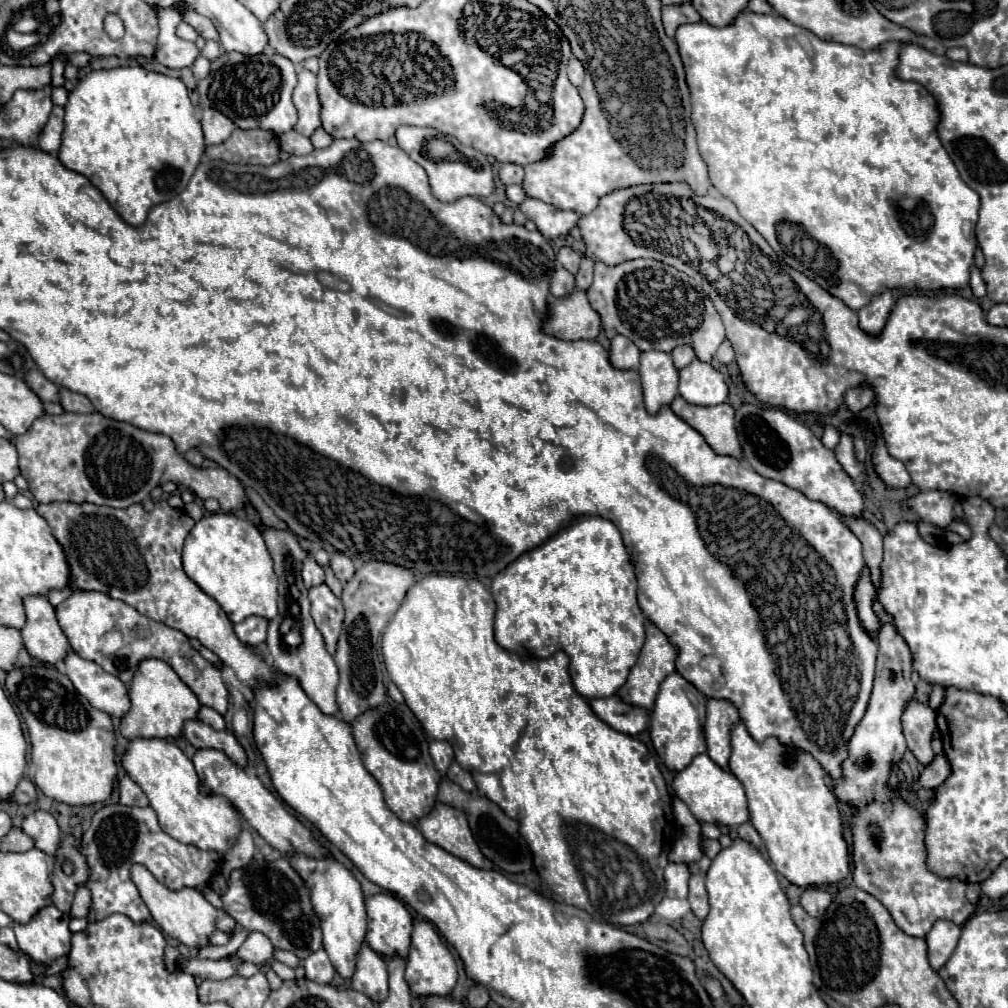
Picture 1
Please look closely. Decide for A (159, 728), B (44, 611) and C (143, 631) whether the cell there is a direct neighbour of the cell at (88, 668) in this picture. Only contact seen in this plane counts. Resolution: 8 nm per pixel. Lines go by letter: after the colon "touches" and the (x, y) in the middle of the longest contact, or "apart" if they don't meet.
A: touches (129, 701)
B: touches (66, 655)
C: touches (101, 665)

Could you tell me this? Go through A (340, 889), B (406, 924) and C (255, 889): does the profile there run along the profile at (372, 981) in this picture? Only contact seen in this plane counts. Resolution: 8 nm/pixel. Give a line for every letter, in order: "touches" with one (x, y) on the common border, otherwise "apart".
A: touches (355, 960)
B: touches (373, 949)
C: apart

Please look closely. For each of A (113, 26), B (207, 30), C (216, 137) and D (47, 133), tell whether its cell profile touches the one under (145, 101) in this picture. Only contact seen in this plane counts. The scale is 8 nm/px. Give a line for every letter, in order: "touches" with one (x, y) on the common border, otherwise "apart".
A: apart
B: apart
C: touches (202, 131)
D: touches (62, 129)

